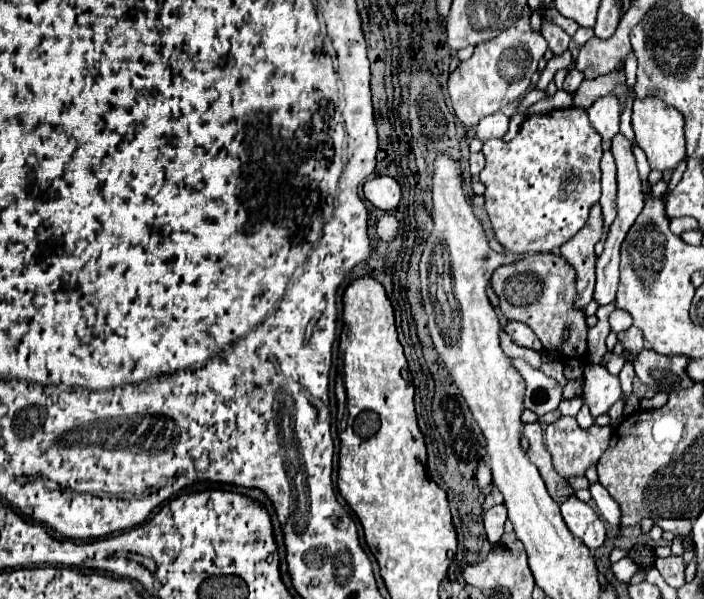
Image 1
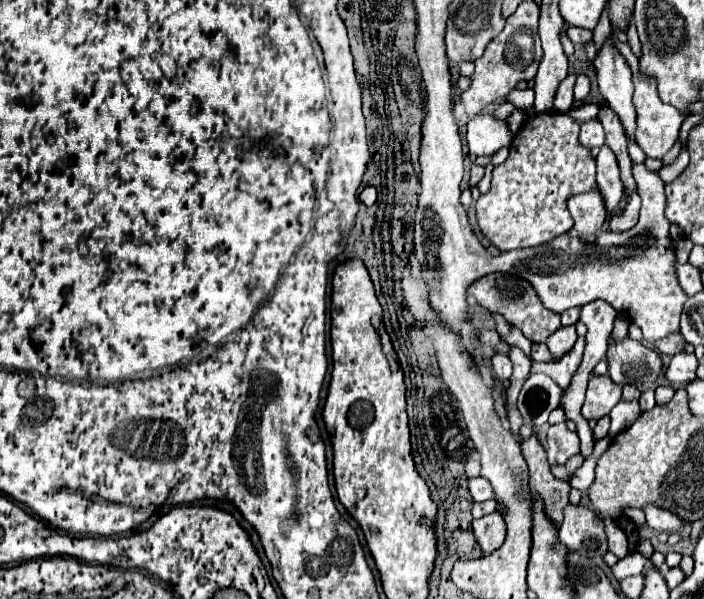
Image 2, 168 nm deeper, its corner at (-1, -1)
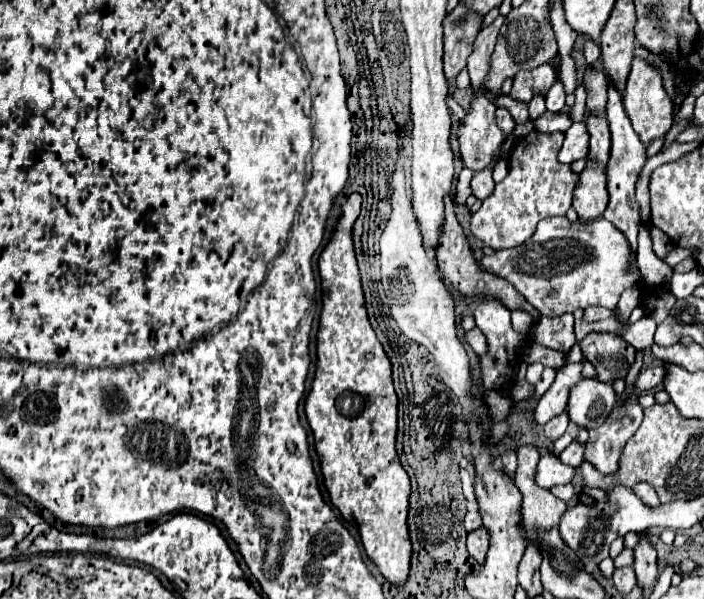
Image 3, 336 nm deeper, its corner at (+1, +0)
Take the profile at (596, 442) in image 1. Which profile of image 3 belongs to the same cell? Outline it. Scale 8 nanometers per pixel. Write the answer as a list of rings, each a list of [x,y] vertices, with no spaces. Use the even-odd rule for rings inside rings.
[[[557,414],[555,418],[551,418],[547,424],[545,424],[545,434],[549,440],[557,440],[565,430],[567,430],[567,424],[569,424],[569,418],[567,414]]]

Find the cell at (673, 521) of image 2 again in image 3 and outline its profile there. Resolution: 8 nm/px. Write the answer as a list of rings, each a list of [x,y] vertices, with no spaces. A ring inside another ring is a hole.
[[[639,482],[633,486],[633,492],[647,504],[647,506],[659,506],[659,498],[655,488],[651,488],[647,482]]]

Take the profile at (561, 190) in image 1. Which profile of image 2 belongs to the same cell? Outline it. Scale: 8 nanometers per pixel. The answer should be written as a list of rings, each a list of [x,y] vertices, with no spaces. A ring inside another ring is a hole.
[[[557,111],[535,113],[525,121],[521,131],[513,137],[507,161],[493,167],[491,189],[477,199],[475,209],[477,209],[477,219],[483,235],[499,251],[539,247],[573,229],[573,217],[565,207],[567,197],[597,189],[595,157],[591,155],[591,149],[579,143],[579,127],[581,123],[567,113],[557,113]]]

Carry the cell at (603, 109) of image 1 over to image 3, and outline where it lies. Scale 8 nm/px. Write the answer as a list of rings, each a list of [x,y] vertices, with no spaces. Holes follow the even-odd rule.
[[[583,122],[571,124],[571,128],[565,132],[563,146],[559,150],[559,162],[563,164],[573,164],[575,160],[581,160],[587,156],[589,146],[587,146],[587,128]]]

